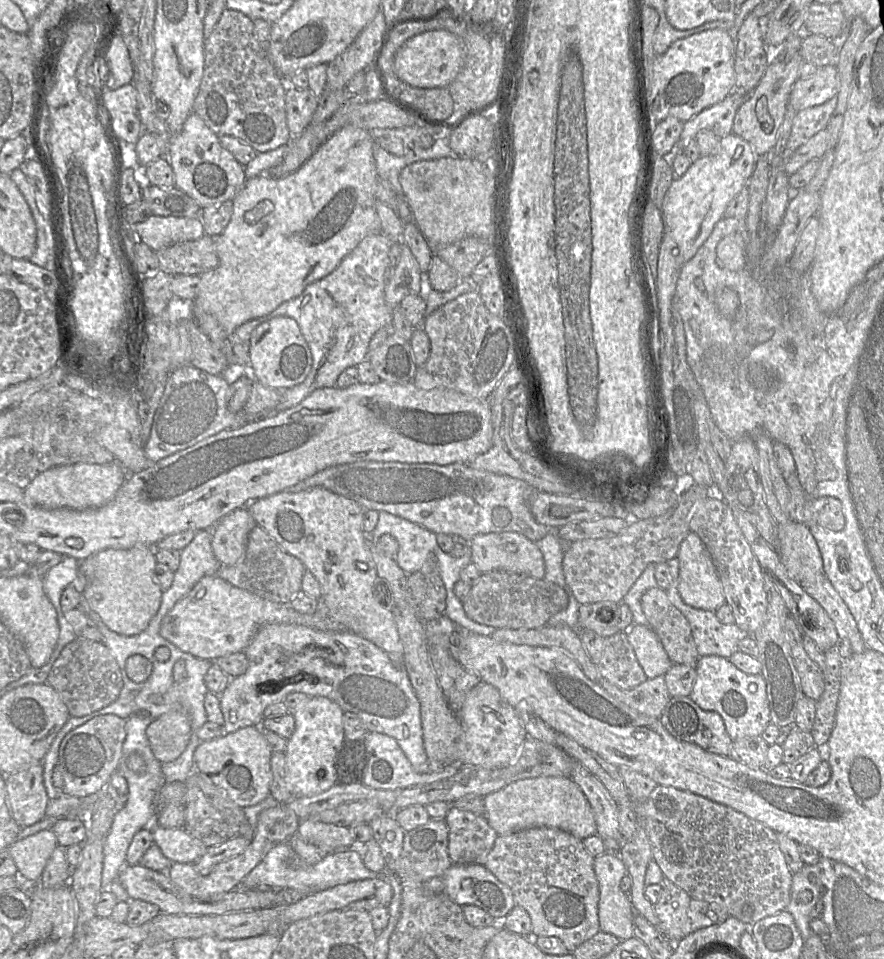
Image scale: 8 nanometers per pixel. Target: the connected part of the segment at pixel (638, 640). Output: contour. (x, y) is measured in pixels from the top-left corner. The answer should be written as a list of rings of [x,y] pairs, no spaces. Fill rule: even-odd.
[[[632,625],[626,635],[646,677],[665,675],[673,663],[655,632],[649,626]]]

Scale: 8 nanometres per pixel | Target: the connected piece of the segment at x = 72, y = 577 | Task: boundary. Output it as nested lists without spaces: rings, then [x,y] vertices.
[[[63,556],[60,563],[50,568],[43,578],[43,590],[56,613],[61,609],[60,598],[65,588],[77,582],[78,565],[80,561],[69,556]]]

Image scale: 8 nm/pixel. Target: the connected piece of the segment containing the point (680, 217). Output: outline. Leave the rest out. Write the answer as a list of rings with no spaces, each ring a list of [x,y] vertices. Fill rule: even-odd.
[[[733,133],[720,139],[720,151],[715,155],[701,156],[693,162],[681,177],[675,177],[669,187],[661,208],[664,229],[676,243],[679,254],[676,260],[680,264],[689,261],[710,236],[716,223],[723,218],[729,202],[744,188],[755,169],[757,155],[750,143]]]

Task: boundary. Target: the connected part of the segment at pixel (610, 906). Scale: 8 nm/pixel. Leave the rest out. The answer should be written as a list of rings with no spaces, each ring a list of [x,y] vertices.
[[[603,853],[594,858],[594,872],[599,888],[598,919],[600,931],[612,934],[620,941],[632,938],[634,936],[633,917],[636,913],[629,894],[620,889],[620,881],[627,873],[622,859],[618,854]]]

